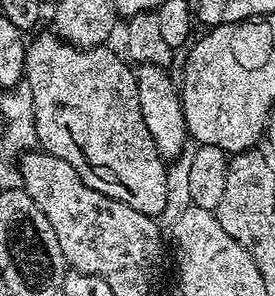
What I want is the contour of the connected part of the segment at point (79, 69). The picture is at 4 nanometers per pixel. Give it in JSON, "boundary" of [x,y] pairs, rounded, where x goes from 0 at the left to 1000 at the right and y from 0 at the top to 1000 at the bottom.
{"boundary":[[[196,108],[138,115],[98,142],[91,213],[91,287],[120,324],[138,490],[171,517],[265,554],[324,635],[382,649],[382,662],[411,662],[411,676],[440,676],[498,716],[578,730],[622,655],[607,632],[611,551],[582,527],[542,432],[527,432],[513,324],[498,318],[495,240],[465,220],[444,179],[415,182],[400,152],[255,155]]]}

